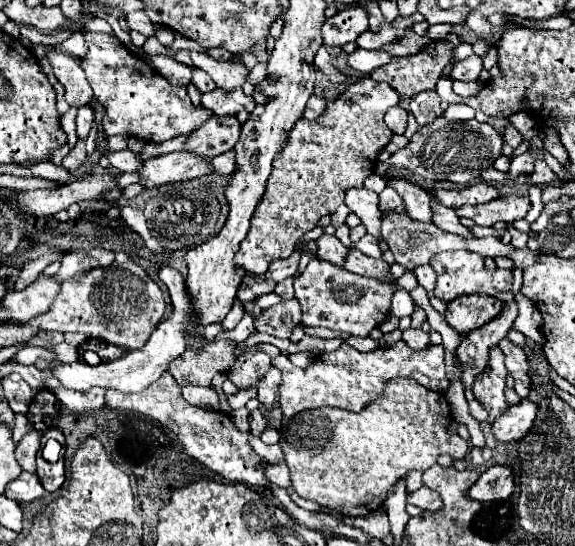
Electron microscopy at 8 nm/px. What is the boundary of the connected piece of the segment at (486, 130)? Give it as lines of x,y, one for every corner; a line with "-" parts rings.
438,117
434,123
420,127
408,147
390,155
388,161
376,165
378,175
386,175
390,167
410,169
426,181
452,181
458,185
468,185
480,181
480,173
494,165
494,161
502,155
504,137
498,129
488,123
478,123
476,119
468,121
448,121
446,117

